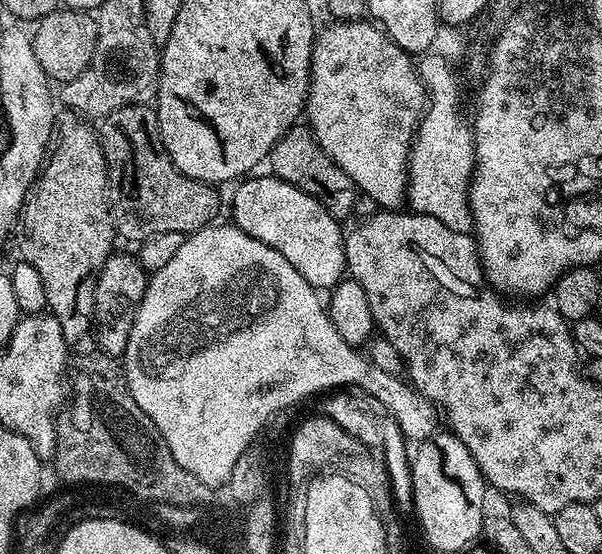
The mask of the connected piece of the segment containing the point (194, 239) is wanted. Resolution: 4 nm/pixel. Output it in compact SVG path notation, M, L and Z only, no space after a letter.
M209 225L203 227L201 231L191 232L183 240L181 248L174 257L157 271L151 272L148 288L142 297L140 308L136 310L134 325L130 329L130 337L126 341L126 349L123 354L128 358L129 378L127 382L130 393L133 394L139 405L144 407L145 411L148 411L159 423L159 432L162 433L166 445L170 445L170 453L173 454L178 464L183 464L183 468L196 474L198 481L202 481L208 487L219 489L221 486L220 488L223 488L229 482L234 470L234 463L238 461L238 457L241 457L246 448L253 446L255 439L252 438L263 429L264 423L270 422L279 411L284 411L287 407L292 407L295 403L300 403L303 399L318 394L319 391L328 393L333 389L348 389L351 388L348 387L351 383L357 383L365 391L360 390L365 396L373 395L392 414L390 415L391 422L400 427L406 440L419 445L423 439L428 439L436 434L442 423L436 404L431 403L426 397L422 397L416 388L400 375L382 373L382 369L373 365L355 346L344 341L335 328L334 321L328 315L325 300L323 298L320 300L316 296L319 295L317 288L309 285L306 277L302 277L302 273L298 273L298 269L294 269L294 265L290 265L290 261L286 261L286 257L282 257L282 253L278 253L274 249L270 249L270 245L242 233L242 229L238 229L234 225L216 226Z

